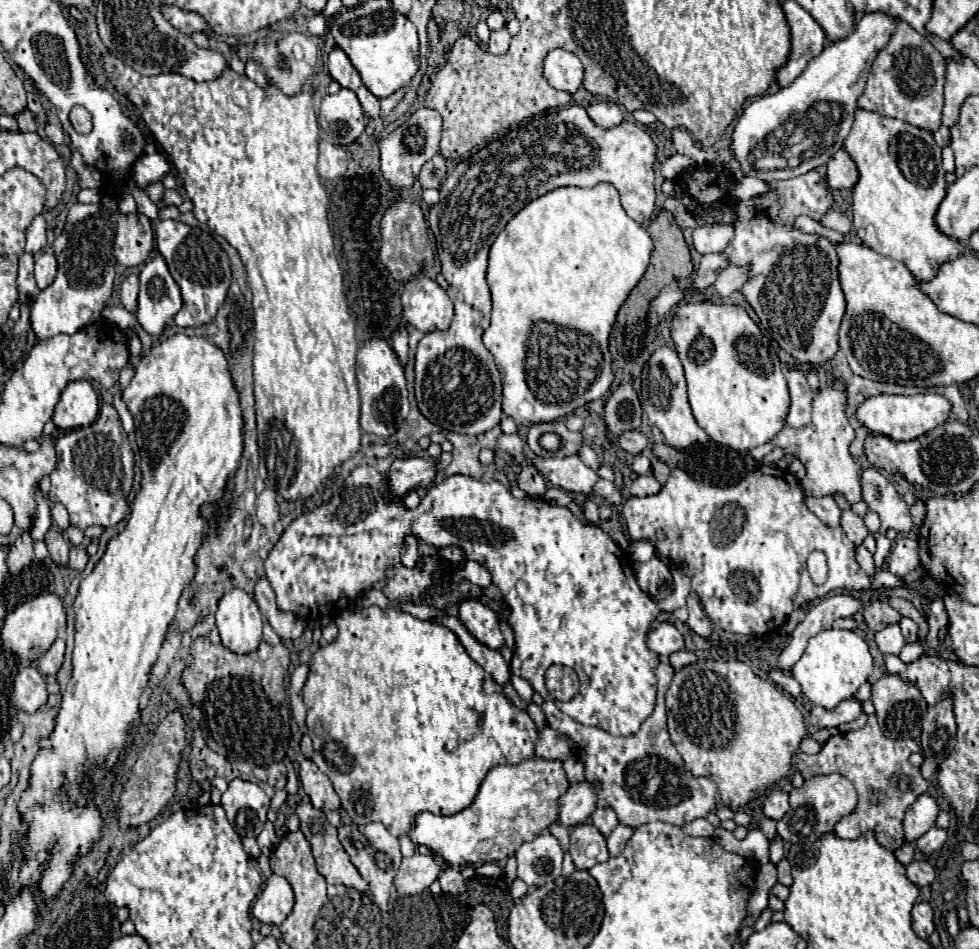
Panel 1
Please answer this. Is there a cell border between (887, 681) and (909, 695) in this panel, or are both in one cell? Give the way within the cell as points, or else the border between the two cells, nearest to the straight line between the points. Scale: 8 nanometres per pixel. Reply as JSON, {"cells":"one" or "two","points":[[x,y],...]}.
{"cells":"one","points":[[899,690]]}

